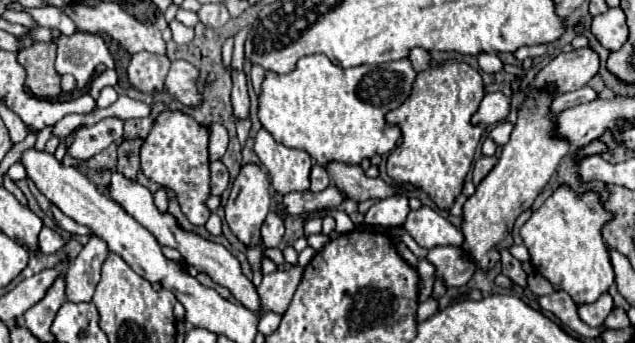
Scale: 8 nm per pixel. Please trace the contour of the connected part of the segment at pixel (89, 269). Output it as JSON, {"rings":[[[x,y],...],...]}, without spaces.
{"rings":[[[91,237],[91,241],[83,247],[83,251],[69,263],[65,275],[65,297],[67,301],[71,303],[91,302],[93,295],[101,279],[101,268],[103,265],[103,259],[109,255],[107,251],[107,245],[99,239],[99,237]]]}

